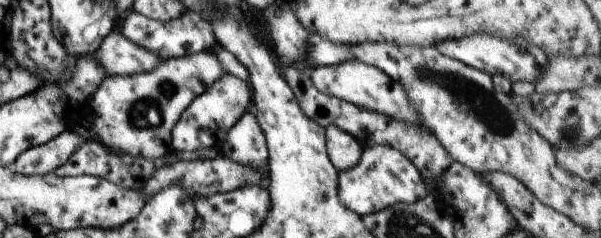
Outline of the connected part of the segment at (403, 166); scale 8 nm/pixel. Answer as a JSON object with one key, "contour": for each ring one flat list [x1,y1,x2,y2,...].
{"contour":[[388,145,364,146,359,163,338,175,339,201,360,216,377,213,398,203,421,201,428,193,426,183,415,165,401,151]]}

